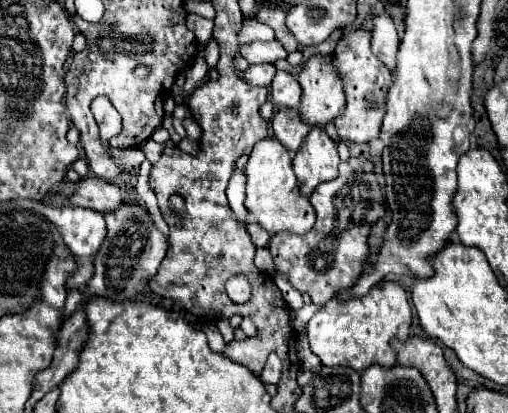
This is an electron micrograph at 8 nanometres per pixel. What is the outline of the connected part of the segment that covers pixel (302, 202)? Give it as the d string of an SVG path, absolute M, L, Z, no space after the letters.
M275 139L259 141L249 155L245 177L247 177L245 207L255 217L259 227L263 227L269 235L281 231L305 235L307 231L311 231L315 223L315 211L309 199L299 193L299 185L293 173L293 155L281 143L277 143Z

